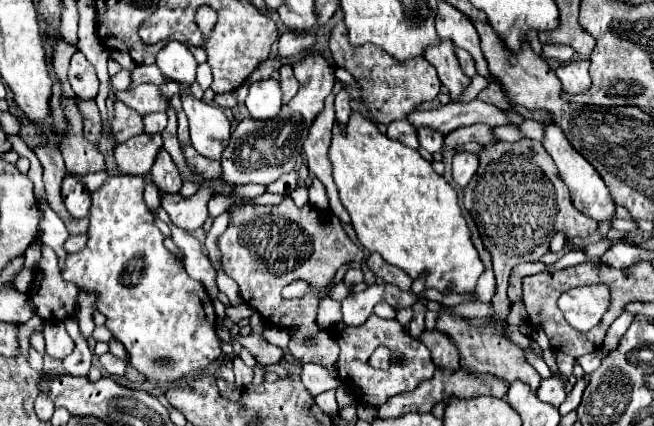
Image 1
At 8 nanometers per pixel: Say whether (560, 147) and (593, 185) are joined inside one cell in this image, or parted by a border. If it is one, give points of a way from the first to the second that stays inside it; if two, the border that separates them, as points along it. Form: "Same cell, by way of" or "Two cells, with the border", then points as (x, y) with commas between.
Same cell, by way of (574, 166)

